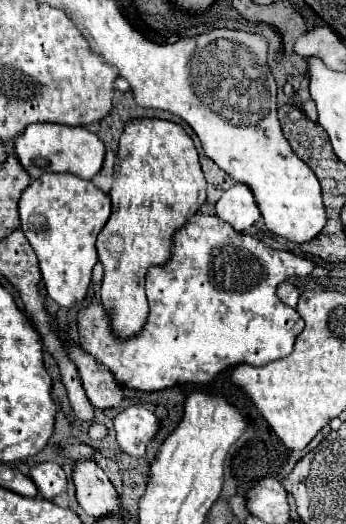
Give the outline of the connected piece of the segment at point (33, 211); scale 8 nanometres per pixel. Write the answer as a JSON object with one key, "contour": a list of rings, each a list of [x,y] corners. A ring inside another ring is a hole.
{"contour":[[[41,174],[21,194],[18,203],[21,230],[31,242],[47,296],[61,308],[83,302],[91,284],[91,270],[97,262],[95,240],[111,214],[111,200],[93,182],[73,174]]]}

